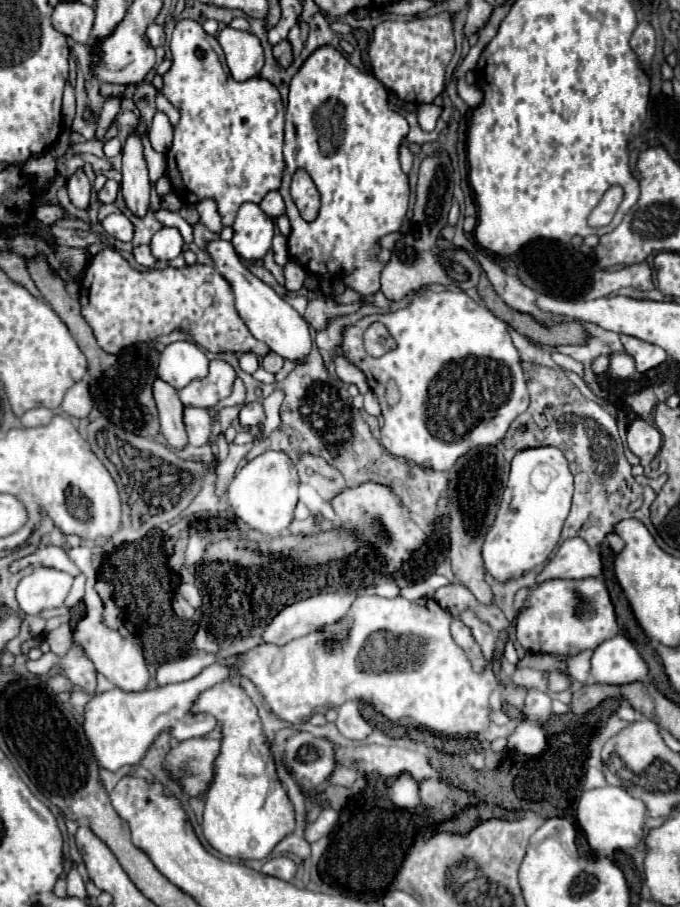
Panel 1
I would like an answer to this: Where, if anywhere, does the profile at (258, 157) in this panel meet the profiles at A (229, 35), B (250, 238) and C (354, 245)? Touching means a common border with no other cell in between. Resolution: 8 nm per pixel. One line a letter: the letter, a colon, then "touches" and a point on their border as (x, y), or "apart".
A: touches (227, 65)
B: touches (239, 207)
C: touches (283, 149)

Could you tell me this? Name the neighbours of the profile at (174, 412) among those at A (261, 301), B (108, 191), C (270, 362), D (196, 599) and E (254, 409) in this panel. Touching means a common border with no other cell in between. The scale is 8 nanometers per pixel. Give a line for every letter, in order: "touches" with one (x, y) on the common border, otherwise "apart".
A: apart
B: apart
C: apart
D: apart
E: apart

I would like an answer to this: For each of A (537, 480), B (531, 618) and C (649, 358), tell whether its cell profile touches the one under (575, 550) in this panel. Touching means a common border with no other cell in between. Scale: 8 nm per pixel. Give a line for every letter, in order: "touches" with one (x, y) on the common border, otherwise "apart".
A: touches (552, 553)
B: touches (570, 578)
C: apart

